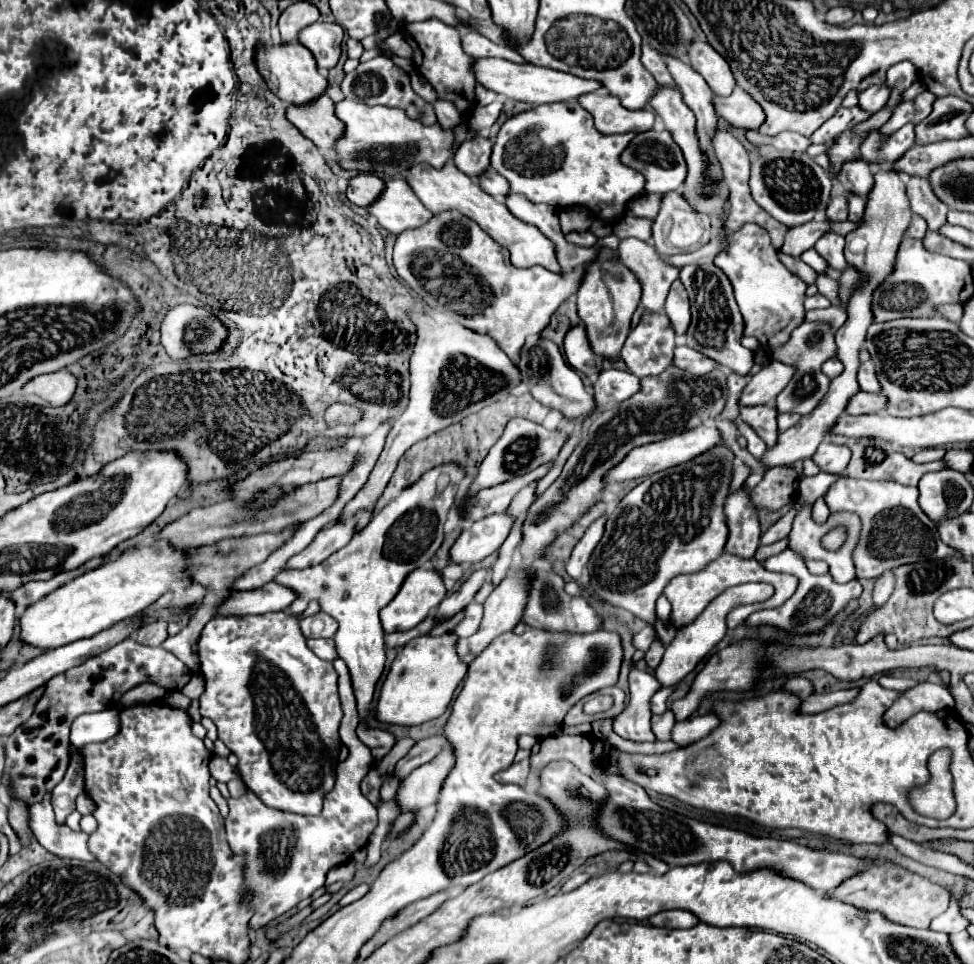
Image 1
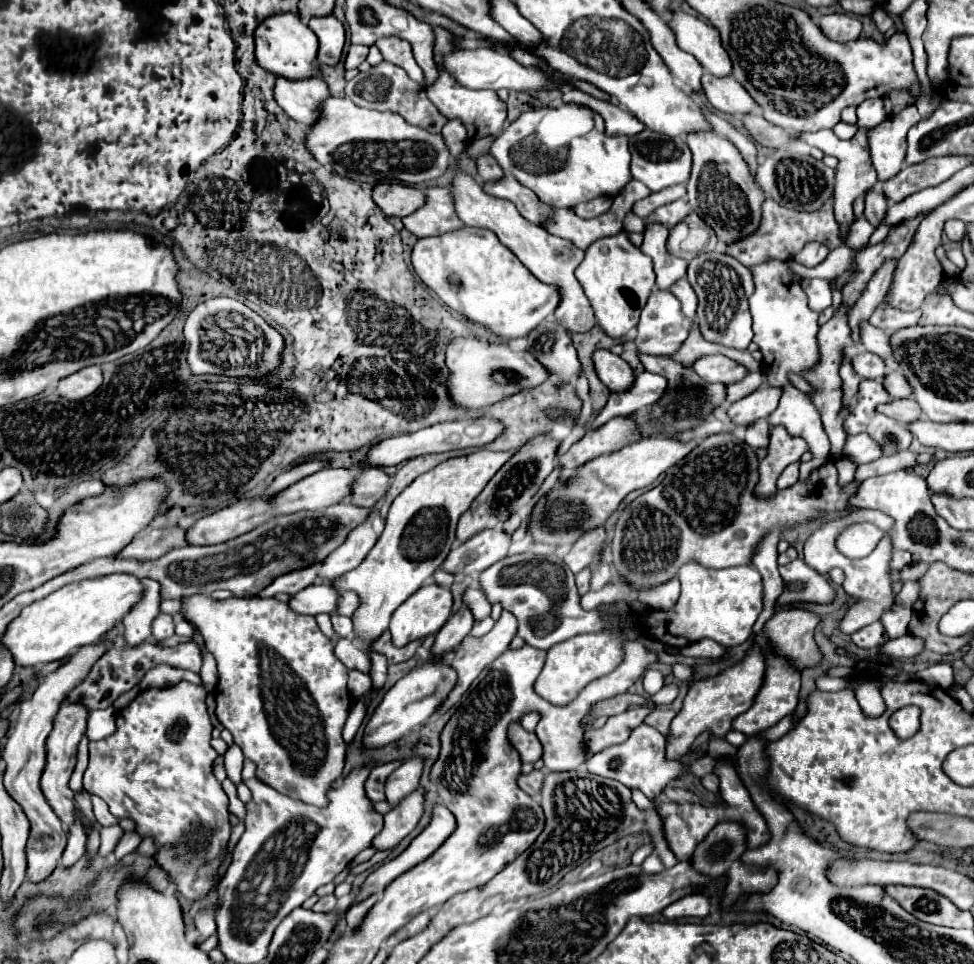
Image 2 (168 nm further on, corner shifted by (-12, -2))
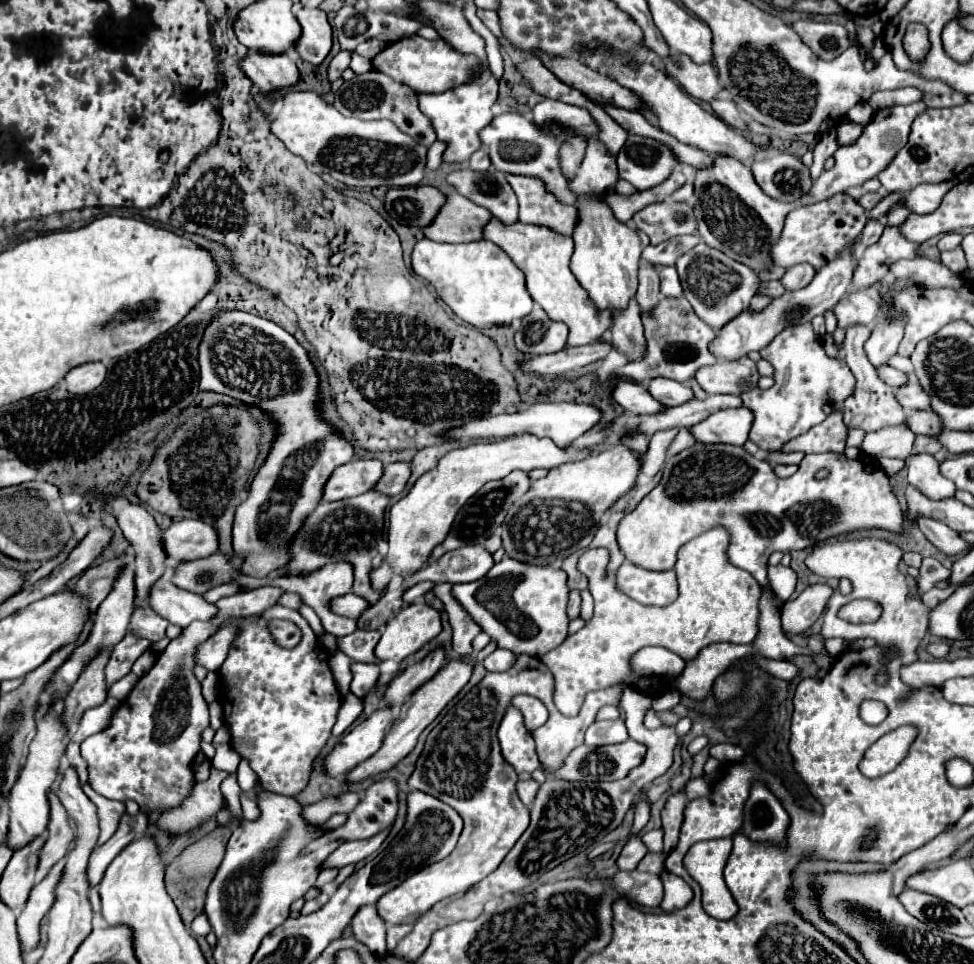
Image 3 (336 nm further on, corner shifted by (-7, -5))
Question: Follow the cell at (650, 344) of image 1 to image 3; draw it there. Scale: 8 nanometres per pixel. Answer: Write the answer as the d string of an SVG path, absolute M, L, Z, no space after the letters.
M641 260L639 264L639 290L637 290L637 302L643 310L651 310L653 304L659 302L659 274L655 266L647 260Z

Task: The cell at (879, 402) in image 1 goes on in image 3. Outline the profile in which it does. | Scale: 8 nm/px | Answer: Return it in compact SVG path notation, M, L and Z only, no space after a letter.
M919 410L913 416L909 416L907 422L915 434L923 434L923 436L933 436L933 434L937 436L943 430L943 422L933 410L927 410L927 412Z

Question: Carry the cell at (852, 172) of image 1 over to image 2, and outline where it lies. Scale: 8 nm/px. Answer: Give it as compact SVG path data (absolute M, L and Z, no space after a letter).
M872 187L870 191L866 191L864 201L866 201L864 217L866 217L874 227L878 227L880 221L882 221L882 215L886 213L886 207L888 207L888 199L886 199L886 195L882 193L880 187Z

